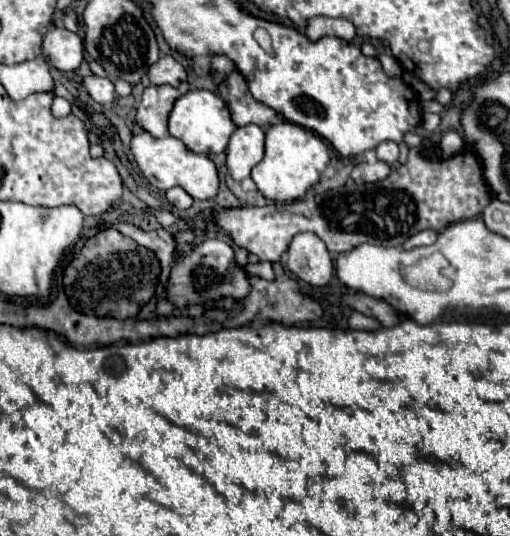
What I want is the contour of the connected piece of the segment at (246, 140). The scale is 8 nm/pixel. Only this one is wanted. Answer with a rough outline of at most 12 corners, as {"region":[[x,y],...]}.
{"region":[[249,124],[233,132],[227,168],[243,180],[263,160],[265,132]]}

